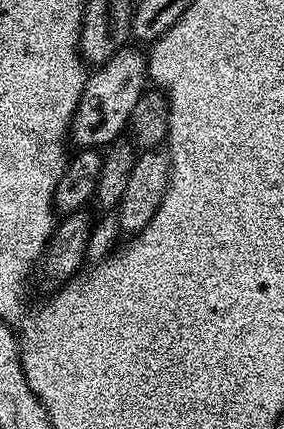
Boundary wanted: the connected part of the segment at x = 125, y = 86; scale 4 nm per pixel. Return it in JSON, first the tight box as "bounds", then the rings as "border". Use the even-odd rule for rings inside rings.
{"bounds":[69,48,147,148],"border":[[[124,48],[108,62],[94,67],[83,85],[81,100],[71,121],[69,138],[79,148],[106,148],[128,129],[133,107],[145,92],[147,82],[147,62],[139,50]],[[144,85],[144,86],[143,86]],[[76,142],[76,143],[75,143]]]}

